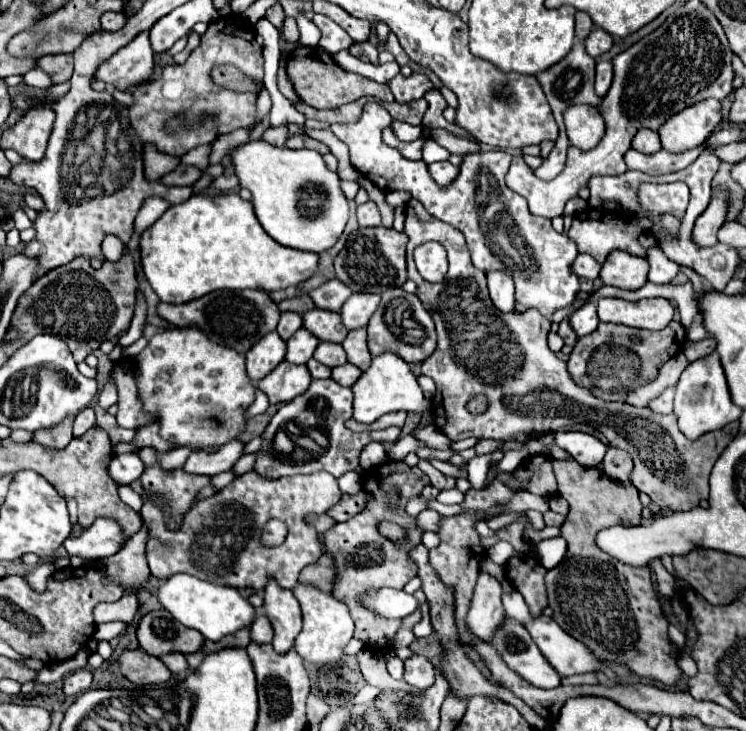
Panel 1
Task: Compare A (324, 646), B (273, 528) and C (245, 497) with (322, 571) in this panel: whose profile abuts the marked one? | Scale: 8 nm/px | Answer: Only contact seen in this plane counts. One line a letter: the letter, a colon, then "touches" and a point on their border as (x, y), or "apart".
A: touches (316, 586)
B: apart
C: touches (308, 565)

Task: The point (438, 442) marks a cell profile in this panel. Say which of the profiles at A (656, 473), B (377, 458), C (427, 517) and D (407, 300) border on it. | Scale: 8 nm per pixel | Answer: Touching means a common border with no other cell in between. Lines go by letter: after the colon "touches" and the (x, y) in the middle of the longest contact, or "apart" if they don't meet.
A: touches (443, 432)
B: apart
C: apart
D: apart

